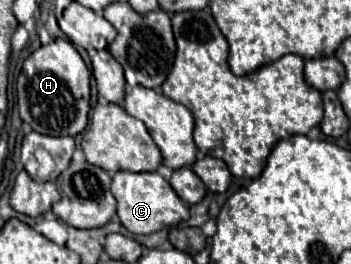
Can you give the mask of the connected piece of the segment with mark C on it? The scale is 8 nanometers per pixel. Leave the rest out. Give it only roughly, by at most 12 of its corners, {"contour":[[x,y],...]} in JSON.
{"contour":[[155,171],[113,175],[117,215],[131,233],[189,219]]}

